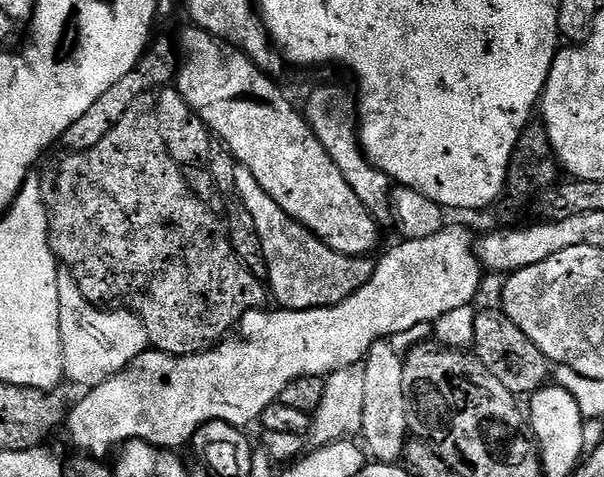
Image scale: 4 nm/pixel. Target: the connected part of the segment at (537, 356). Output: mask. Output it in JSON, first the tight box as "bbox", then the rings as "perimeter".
{"bbox":[473,307,549,397],"perimeter":[[[499,307],[488,308],[485,312],[482,310],[476,312],[473,345],[474,354],[480,359],[482,366],[486,366],[486,370],[490,370],[490,374],[494,374],[494,378],[498,378],[498,382],[502,382],[502,386],[506,386],[506,390],[510,390],[513,396],[531,397],[532,393],[539,392],[549,383],[549,360],[544,357],[542,350],[538,350],[538,346],[534,346],[534,342],[530,342],[530,338],[526,338],[526,334],[522,334],[522,326],[516,325]]]}

